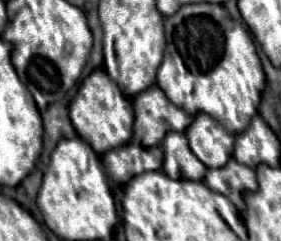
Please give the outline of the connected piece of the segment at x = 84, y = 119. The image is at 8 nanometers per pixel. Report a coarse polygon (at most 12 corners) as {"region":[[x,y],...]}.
{"region":[[103,69],[69,105],[97,155],[133,135],[133,105]]}

